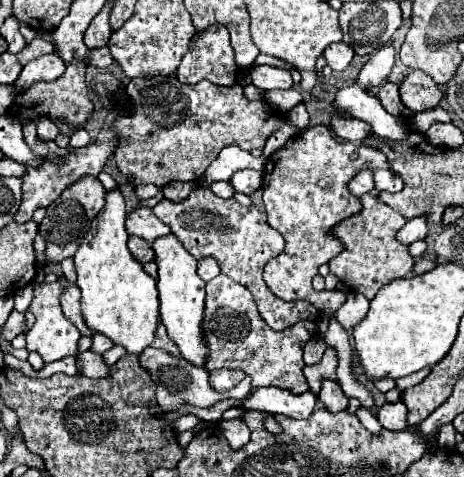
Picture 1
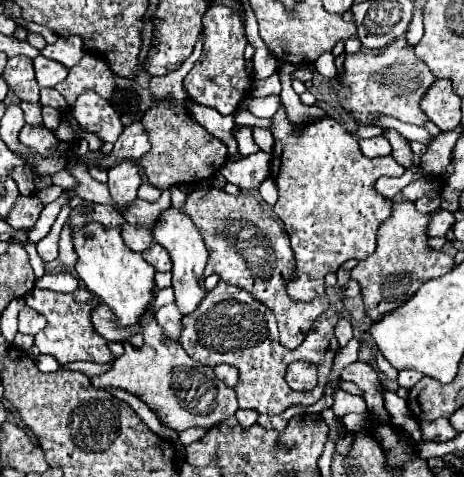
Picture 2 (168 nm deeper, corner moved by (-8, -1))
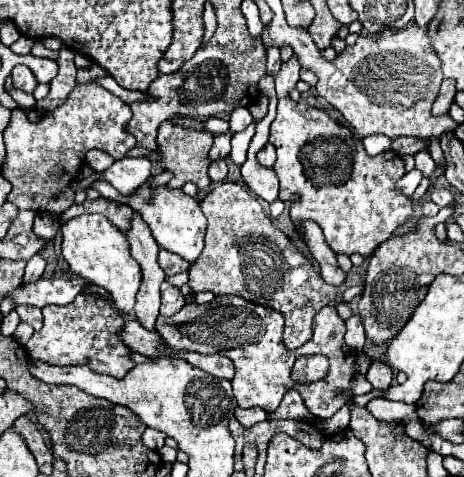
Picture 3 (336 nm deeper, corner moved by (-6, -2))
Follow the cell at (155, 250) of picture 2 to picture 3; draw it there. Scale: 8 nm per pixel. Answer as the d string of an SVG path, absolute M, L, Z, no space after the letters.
M160 250L160 254L158 254L158 264L160 264L160 268L166 272L166 276L186 272L186 270L192 266L192 264L186 262L184 258L178 258L176 254L170 254L170 252L166 252L166 250Z

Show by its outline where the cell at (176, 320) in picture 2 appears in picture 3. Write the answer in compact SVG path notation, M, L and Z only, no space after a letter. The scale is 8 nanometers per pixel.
M162 282L162 306L160 306L160 314L162 316L172 316L176 314L182 306L186 304L182 292L178 288L174 288L168 282Z

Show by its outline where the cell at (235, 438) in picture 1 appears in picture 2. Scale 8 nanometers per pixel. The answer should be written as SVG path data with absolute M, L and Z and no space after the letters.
M238 409L236 411L236 419L238 419L238 423L240 423L242 429L250 429L256 423L258 413L254 413L252 409Z

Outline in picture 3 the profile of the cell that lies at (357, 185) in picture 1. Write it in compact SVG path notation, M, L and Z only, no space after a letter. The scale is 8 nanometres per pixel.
M412 170L412 172L406 172L406 176L404 178L400 178L398 180L398 190L402 192L402 194L406 194L408 198L412 196L412 192L418 188L418 184L422 182L422 178L424 178L424 174L420 172L420 170Z

